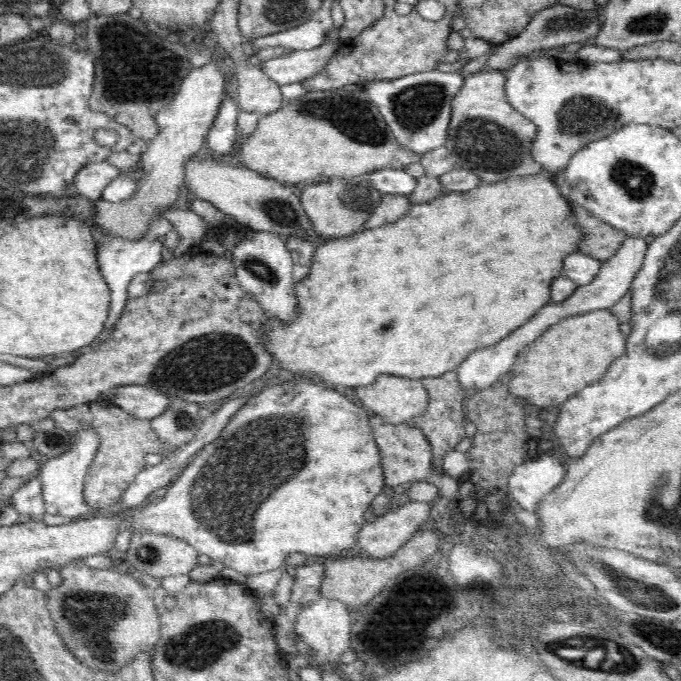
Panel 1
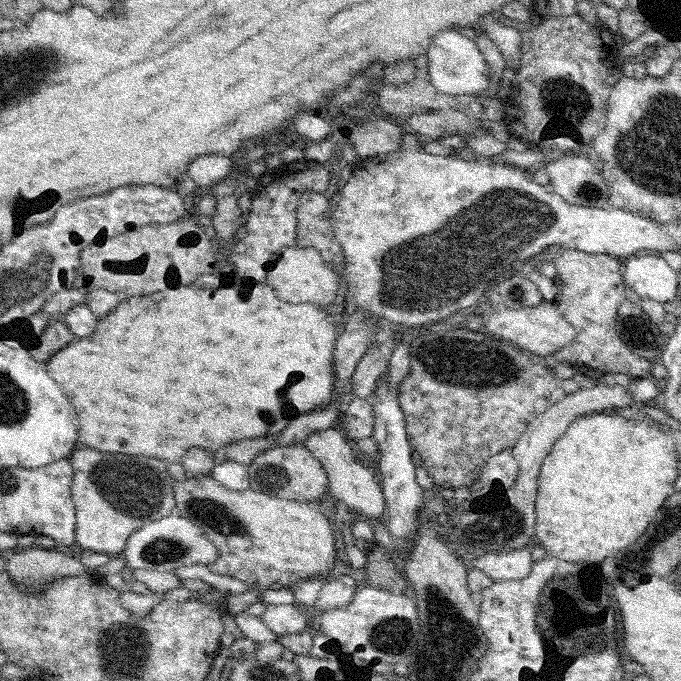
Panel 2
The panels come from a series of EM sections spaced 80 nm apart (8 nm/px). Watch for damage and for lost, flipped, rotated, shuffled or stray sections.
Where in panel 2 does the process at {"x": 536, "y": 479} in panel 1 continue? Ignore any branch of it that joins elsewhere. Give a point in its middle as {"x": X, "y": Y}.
{"x": 209, "y": 169}

